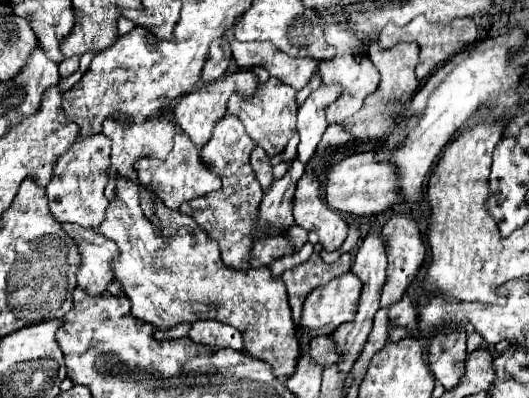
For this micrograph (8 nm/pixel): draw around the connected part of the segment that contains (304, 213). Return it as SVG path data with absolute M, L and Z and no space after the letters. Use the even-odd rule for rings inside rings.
M304 175L298 181L294 221L306 231L314 231L326 251L336 251L348 235L346 219L336 211L328 211L326 203L320 199L320 183L312 175Z

